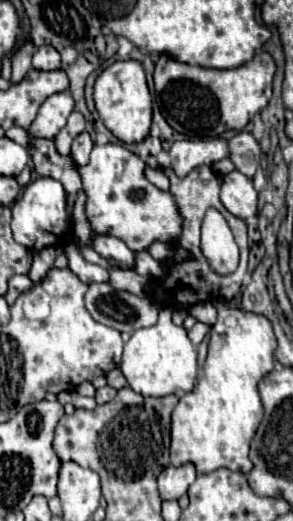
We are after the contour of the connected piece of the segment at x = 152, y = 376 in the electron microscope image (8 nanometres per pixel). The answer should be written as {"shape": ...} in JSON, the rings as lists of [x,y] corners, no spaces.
{"shape":[[[159,305],[159,321],[153,327],[137,329],[131,335],[131,339],[125,343],[125,349],[123,349],[123,361],[121,361],[119,369],[123,371],[129,387],[135,393],[141,393],[143,397],[165,397],[165,395],[171,395],[171,393],[181,393],[181,391],[187,393],[187,391],[195,389],[197,369],[199,369],[197,367],[197,347],[193,347],[193,343],[189,341],[185,327],[177,327],[171,321],[171,313],[173,313],[171,307]]]}

